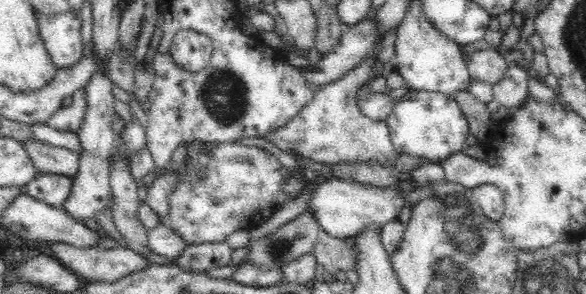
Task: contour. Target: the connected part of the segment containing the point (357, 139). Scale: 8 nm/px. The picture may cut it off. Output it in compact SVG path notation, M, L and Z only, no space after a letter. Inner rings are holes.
M376 56L366 58L340 79L324 84L294 119L284 127L266 134L266 139L276 143L286 153L296 151L318 163L378 162L380 166L393 168L400 153L391 142L388 124L368 119L356 103L356 91L368 79L377 59Z

